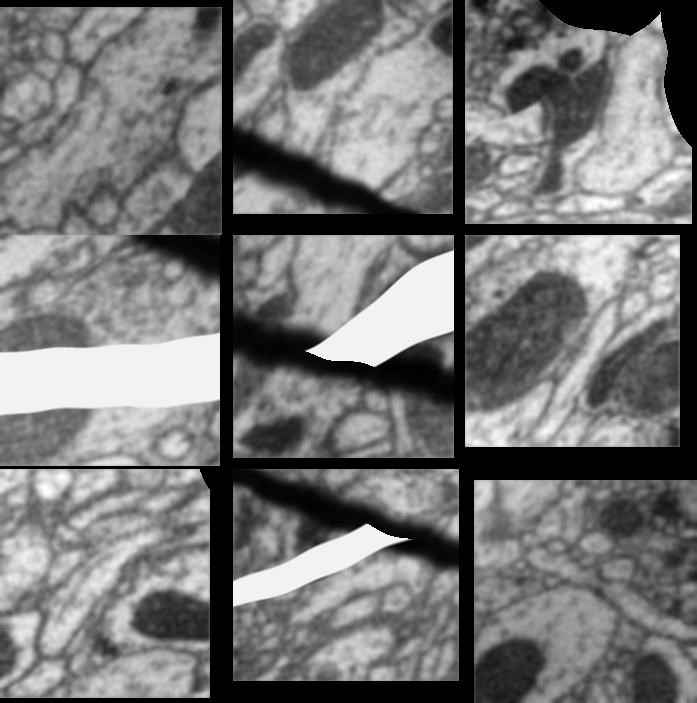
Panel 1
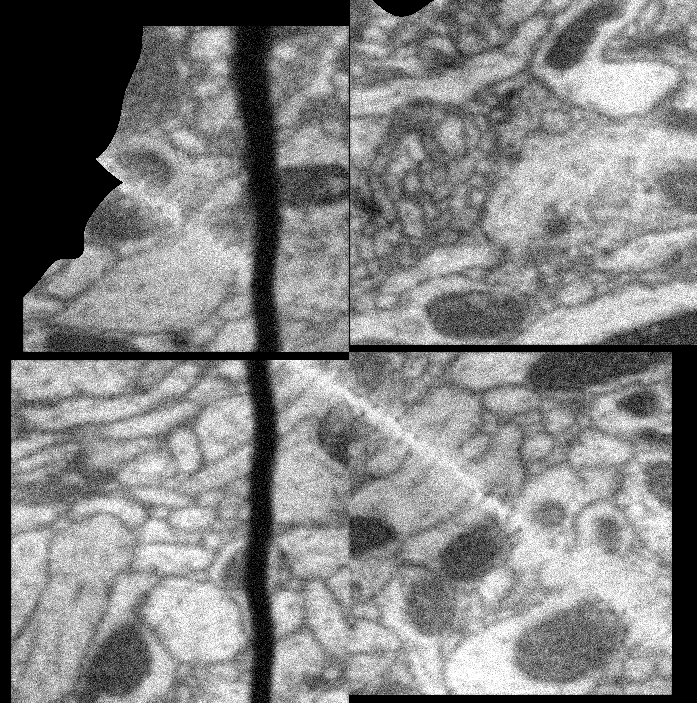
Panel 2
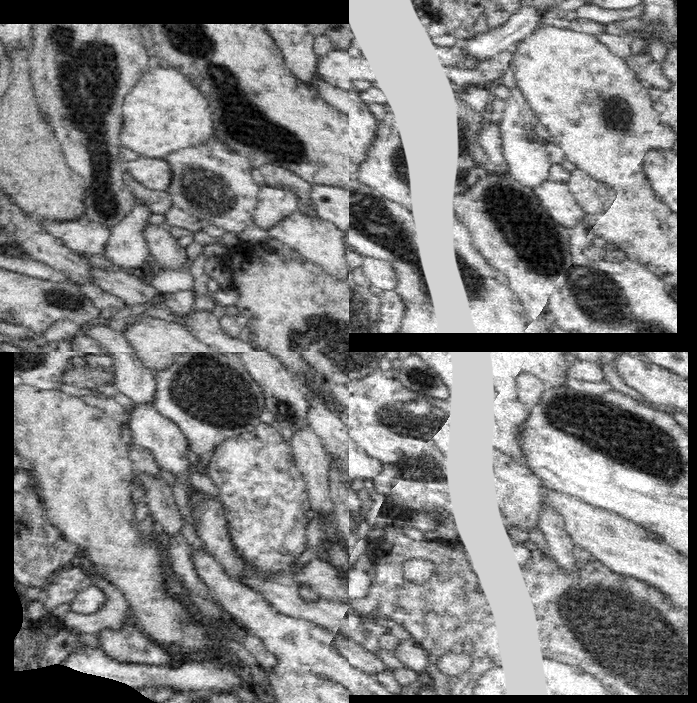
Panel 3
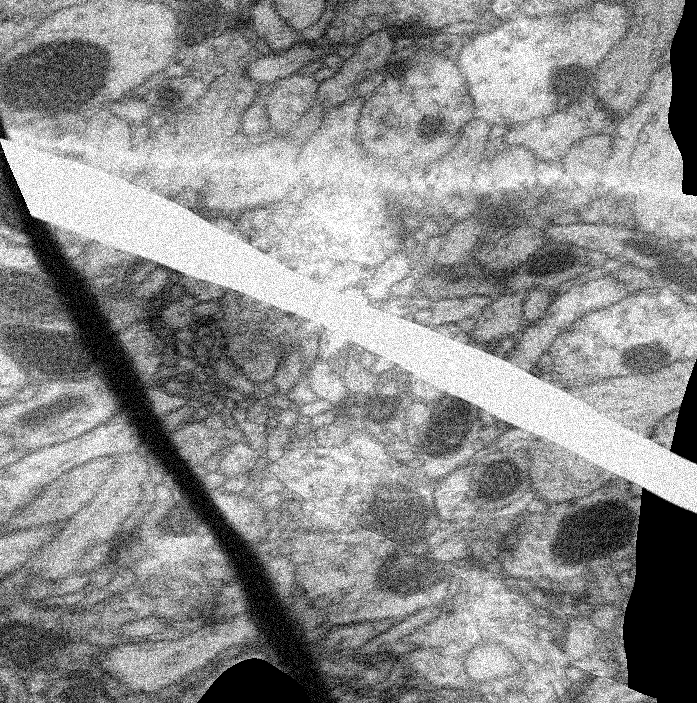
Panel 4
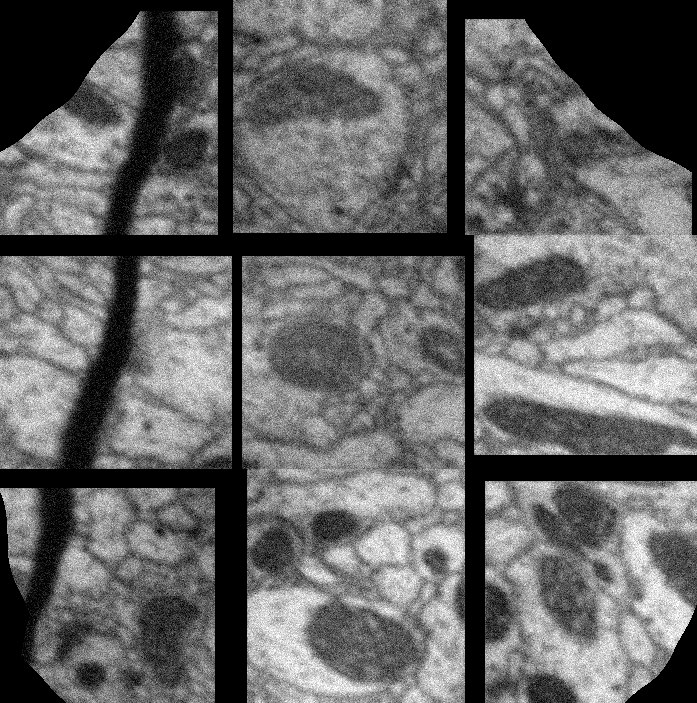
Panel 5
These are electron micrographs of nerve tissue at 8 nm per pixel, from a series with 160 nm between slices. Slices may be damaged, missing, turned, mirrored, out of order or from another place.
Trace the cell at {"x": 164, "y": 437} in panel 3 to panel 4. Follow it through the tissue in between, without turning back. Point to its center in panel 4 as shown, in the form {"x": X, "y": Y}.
{"x": 566, "y": 308}

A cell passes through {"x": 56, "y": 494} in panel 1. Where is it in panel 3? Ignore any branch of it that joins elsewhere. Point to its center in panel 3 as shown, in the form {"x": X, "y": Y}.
{"x": 125, "y": 249}

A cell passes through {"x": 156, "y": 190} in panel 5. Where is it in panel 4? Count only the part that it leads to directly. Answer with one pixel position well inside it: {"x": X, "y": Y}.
{"x": 503, "y": 320}

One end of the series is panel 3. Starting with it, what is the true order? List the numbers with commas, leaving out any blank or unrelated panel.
3, 1, 2, 5, 4

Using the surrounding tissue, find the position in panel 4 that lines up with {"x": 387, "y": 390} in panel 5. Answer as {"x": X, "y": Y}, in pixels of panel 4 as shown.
{"x": 173, "y": 367}

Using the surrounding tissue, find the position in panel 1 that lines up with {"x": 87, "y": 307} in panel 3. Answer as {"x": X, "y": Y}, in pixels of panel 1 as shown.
{"x": 78, "y": 537}

